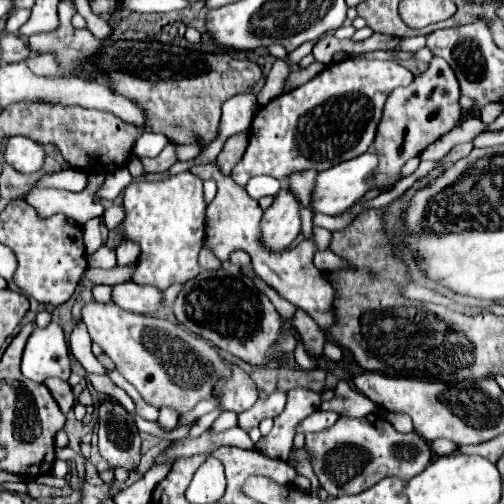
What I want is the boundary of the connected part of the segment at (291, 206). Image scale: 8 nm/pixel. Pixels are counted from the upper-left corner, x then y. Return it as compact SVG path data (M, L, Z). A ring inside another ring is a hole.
M284 186L262 214L262 244L270 252L286 250L300 234L298 198Z

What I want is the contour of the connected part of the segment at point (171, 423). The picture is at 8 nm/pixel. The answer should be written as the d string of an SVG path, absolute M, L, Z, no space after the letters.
M162 408L160 416L158 416L158 426L162 430L172 430L176 424L178 424L178 414L170 408Z

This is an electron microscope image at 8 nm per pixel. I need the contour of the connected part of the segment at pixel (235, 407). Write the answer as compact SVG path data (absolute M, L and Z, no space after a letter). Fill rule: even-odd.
M238 366L232 368L232 378L220 380L216 384L214 394L220 396L220 406L224 410L232 410L236 414L252 408L254 402L258 400L250 376Z

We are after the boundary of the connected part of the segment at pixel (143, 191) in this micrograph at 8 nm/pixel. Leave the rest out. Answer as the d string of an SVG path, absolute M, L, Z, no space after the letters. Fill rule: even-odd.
M182 172L182 174L176 174L162 182L130 184L124 190L124 210L128 210L128 212L126 212L122 234L124 234L124 238L136 240L142 248L142 254L138 258L138 266L136 266L132 280L138 284L150 284L160 290L166 290L170 284L180 284L180 282L194 278L200 272L198 252L204 246L206 208L203 180L194 176L192 172Z

